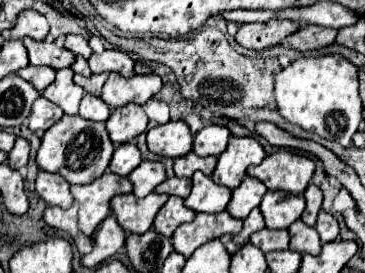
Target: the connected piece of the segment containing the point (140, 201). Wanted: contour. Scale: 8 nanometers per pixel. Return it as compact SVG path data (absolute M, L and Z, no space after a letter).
M151 192L145 198L135 198L133 194L121 194L111 198L113 214L117 216L121 228L131 234L143 234L153 226L159 208L167 202L167 194Z

